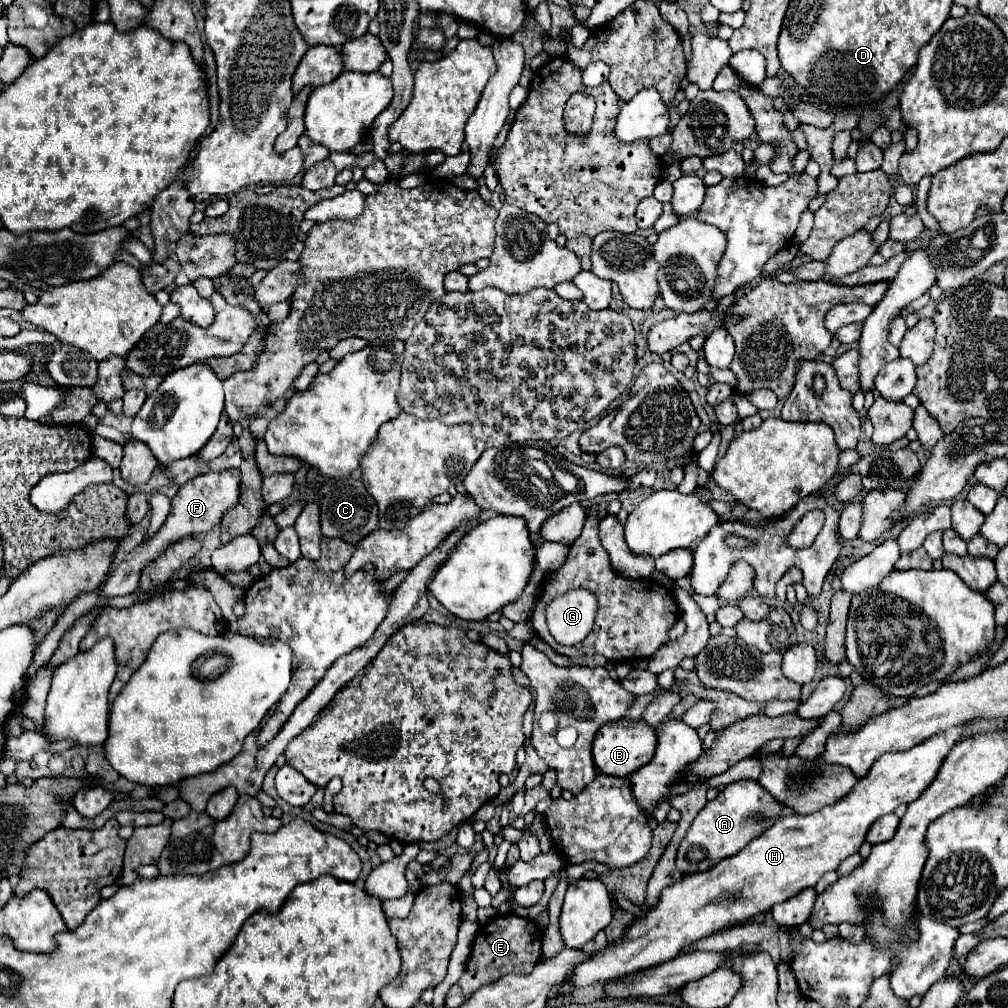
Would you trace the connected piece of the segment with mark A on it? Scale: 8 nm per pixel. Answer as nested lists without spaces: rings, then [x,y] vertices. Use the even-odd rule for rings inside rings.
[[[739,780],[727,784],[715,800],[709,801],[697,814],[687,830],[679,850],[677,850],[677,868],[683,874],[707,872],[719,860],[735,856],[745,844],[765,832],[769,828],[767,820],[775,820],[783,812],[783,804],[779,804],[759,782],[755,780]]]

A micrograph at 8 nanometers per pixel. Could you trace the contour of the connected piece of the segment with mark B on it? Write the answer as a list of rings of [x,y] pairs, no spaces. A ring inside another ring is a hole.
[[[623,718],[623,720],[617,720],[617,722],[605,724],[595,734],[595,740],[591,744],[593,764],[599,768],[601,774],[627,778],[651,760],[651,756],[655,754],[655,746],[657,746],[657,736],[655,736],[655,730],[651,726],[643,724],[643,720],[633,722],[633,720]]]

